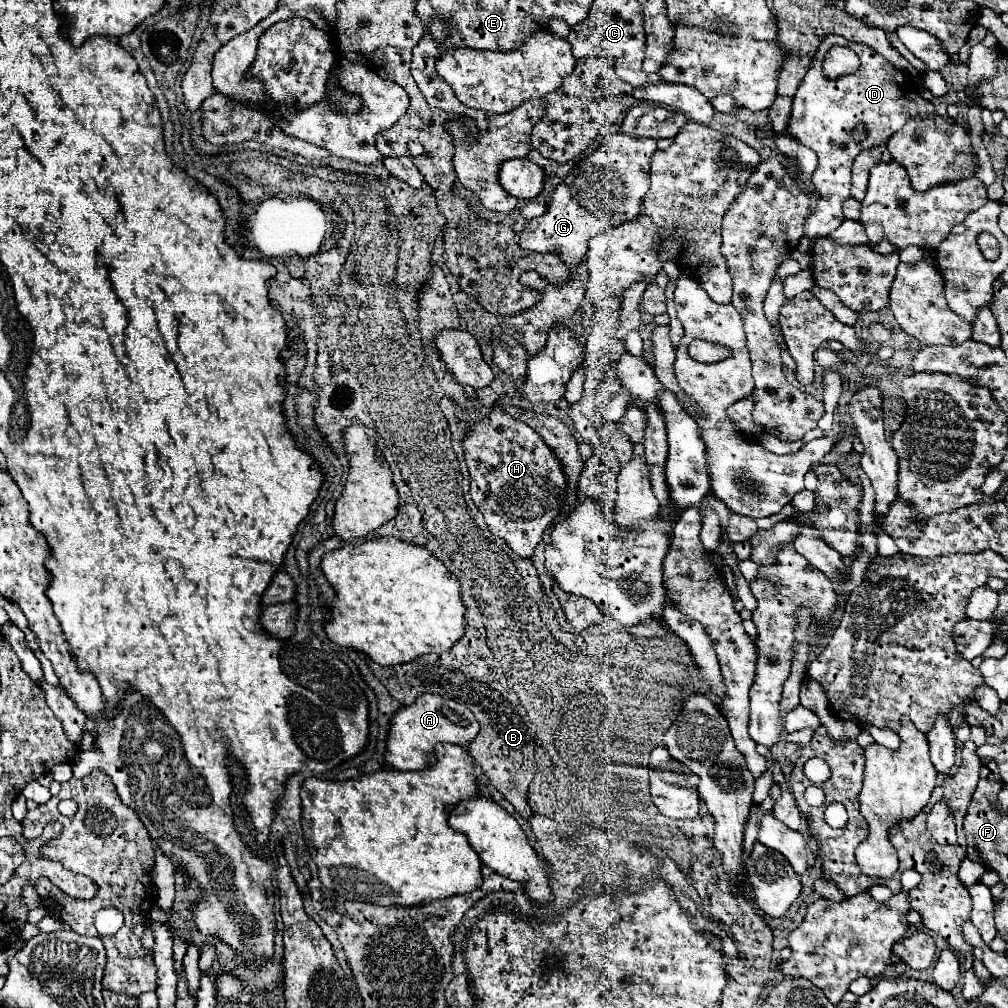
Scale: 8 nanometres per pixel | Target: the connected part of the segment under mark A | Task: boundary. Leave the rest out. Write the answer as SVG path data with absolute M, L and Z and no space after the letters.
M425 693L417 697L413 705L401 707L391 715L387 741L385 741L385 763L401 771L425 769L429 763L431 765L435 763L433 757L435 743L455 743L465 747L471 743L477 731L479 731L479 723L465 703L459 703L455 699L443 699L441 695Z

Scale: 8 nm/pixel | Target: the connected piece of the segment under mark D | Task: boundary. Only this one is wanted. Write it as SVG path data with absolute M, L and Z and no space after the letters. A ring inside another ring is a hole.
M839 35L823 37L823 43L819 45L811 61L811 67L795 93L791 121L787 127L789 135L803 141L819 157L819 165L813 173L813 185L819 193L819 201L815 209L809 211L809 217L805 219L805 237L815 239L815 237L829 235L843 223L845 217L841 211L841 203L843 199L851 197L849 195L851 165L855 157L865 149L887 143L895 131L899 131L911 117L917 117L917 115L923 119L935 115L935 105L919 95L917 85L905 71L887 63L883 55L879 55L877 51L873 51L871 47L863 43L847 41L845 37L839 37ZM833 45L851 47L859 55L861 67L851 75L829 81L821 73L821 63L825 53ZM857 121L863 121L869 129L869 137L863 143L853 143L849 137L849 129L853 129Z

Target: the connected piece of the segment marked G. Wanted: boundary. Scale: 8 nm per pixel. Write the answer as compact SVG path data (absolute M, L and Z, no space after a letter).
M621 133L609 135L589 157L575 163L567 177L551 191L547 211L525 225L519 235L519 247L537 253L555 251L569 267L581 263L591 237L641 215L643 197L649 191L649 159L655 151L655 139L631 139Z

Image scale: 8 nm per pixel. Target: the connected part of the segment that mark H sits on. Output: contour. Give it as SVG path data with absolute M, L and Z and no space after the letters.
M495 407L487 419L479 421L467 433L463 445L471 475L471 499L483 513L491 533L505 539L505 543L509 543L513 553L517 553L519 557L533 557L533 549L541 541L545 527L557 519L567 497L567 481L559 459L555 459L555 453L536 431L527 424L505 415L499 407Z

